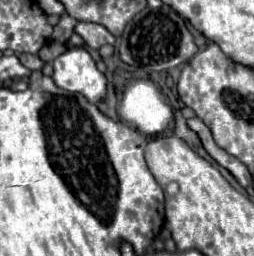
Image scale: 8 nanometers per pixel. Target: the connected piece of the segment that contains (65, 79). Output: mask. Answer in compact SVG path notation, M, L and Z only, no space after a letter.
M72 48L58 56L52 78L58 88L84 94L90 104L100 104L108 96L108 80L98 72L86 48Z

